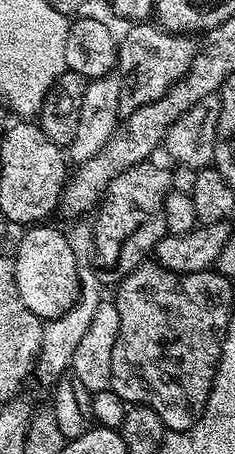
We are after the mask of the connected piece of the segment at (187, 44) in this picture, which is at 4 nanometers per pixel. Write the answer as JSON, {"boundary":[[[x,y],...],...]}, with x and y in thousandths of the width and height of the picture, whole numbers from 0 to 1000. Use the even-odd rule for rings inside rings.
{"boundary":[[[583,48],[511,81],[498,99],[494,156],[515,167],[506,242],[519,258],[591,242],[604,229],[660,225],[694,216],[719,194],[762,183],[796,163],[847,108],[847,97],[817,77],[706,70],[651,48]]]}

